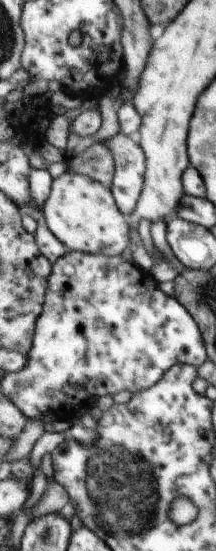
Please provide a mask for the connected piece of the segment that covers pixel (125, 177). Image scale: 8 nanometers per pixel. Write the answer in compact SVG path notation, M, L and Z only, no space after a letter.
M120 132L113 138L100 141L106 145L106 149L114 155L114 179L110 183L110 191L114 195L114 201L117 201L119 208L123 210L124 215L132 215L136 209L136 203L140 199L147 170L147 157L144 148L139 144L137 138L129 136L127 133Z

